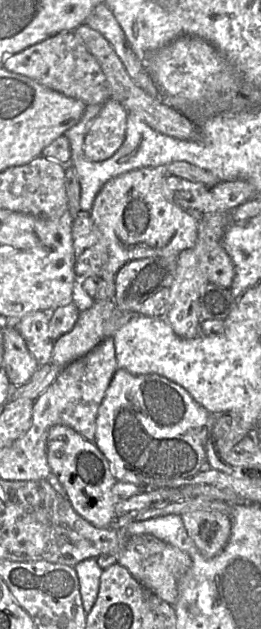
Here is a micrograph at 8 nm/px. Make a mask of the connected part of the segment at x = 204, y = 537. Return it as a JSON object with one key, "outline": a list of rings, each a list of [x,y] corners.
{"outline":[[[198,510],[181,515],[189,538],[205,558],[215,557],[227,544],[231,521],[227,513]]]}

